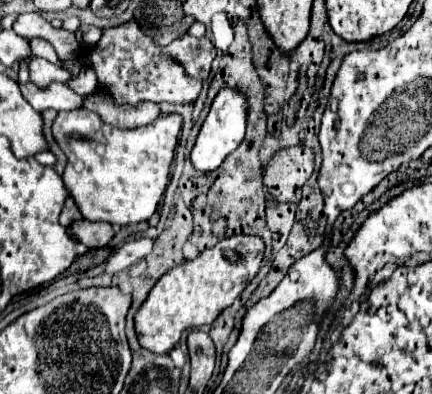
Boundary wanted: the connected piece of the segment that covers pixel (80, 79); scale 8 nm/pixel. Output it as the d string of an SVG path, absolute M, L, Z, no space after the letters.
M82 68L80 74L68 82L68 86L76 90L76 94L86 96L96 88L96 74L92 74L92 68Z

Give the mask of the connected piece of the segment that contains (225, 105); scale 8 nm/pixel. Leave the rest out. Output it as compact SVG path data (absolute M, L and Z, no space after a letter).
M222 88L214 102L212 102L212 108L200 128L200 134L198 134L198 140L192 148L192 164L196 170L200 172L212 172L216 170L222 160L234 152L240 142L244 140L244 132L246 132L246 118L248 118L248 96L238 90L238 88Z

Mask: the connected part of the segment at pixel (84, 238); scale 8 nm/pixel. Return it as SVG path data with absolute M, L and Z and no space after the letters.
M78 220L70 226L74 238L82 242L86 248L104 248L114 238L114 230L108 222L92 222L92 220Z

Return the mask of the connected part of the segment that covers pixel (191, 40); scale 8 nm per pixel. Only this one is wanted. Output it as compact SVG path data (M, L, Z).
M184 34L182 38L164 46L162 56L174 58L176 62L180 62L180 66L184 66L188 76L206 80L210 74L210 64L216 56L216 48L206 36L194 38L194 36Z

